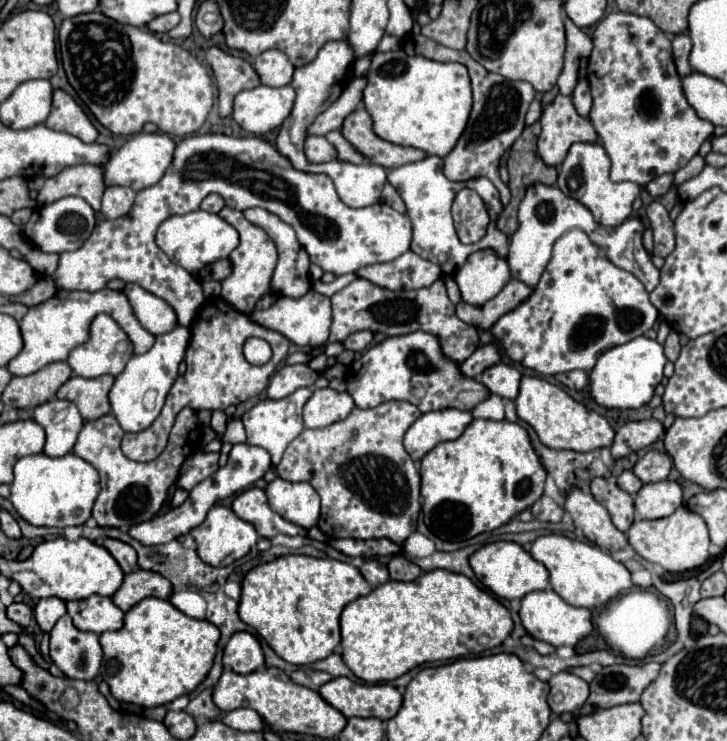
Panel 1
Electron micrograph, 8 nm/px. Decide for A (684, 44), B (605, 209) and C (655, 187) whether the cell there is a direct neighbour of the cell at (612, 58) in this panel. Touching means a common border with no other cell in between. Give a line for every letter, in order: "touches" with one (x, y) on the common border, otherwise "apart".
A: touches (672, 58)
B: touches (610, 168)
C: touches (658, 175)

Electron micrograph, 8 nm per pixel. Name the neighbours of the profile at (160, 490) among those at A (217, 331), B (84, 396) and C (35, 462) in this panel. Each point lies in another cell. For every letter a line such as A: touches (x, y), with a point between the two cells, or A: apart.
A: touches (166, 443)
B: touches (98, 417)
C: touches (88, 462)

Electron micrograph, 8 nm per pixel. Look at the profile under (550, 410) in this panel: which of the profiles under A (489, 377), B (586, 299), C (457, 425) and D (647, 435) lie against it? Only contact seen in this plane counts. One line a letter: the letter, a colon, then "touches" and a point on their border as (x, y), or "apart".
A: touches (519, 387)
B: touches (537, 375)
C: apart
D: touches (613, 438)

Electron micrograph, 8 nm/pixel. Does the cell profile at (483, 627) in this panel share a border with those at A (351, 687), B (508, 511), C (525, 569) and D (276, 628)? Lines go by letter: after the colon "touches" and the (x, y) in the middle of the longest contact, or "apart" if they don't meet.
A: touches (377, 682)
B: apart
C: touches (490, 592)
D: touches (341, 612)

